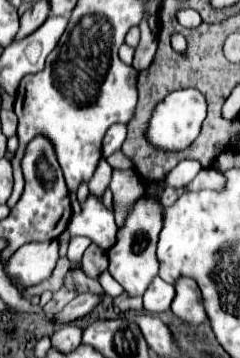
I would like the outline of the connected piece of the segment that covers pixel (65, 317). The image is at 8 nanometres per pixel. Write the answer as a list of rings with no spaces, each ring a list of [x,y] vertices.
[[[82,293],[82,295],[78,295],[78,297],[72,299],[62,311],[58,311],[58,313],[60,313],[60,323],[58,323],[56,327],[66,325],[66,323],[70,323],[70,321],[76,321],[76,319],[84,317],[86,313],[90,313],[90,311],[94,309],[94,305],[96,305],[98,301],[100,301],[98,295],[92,295],[92,293]]]

